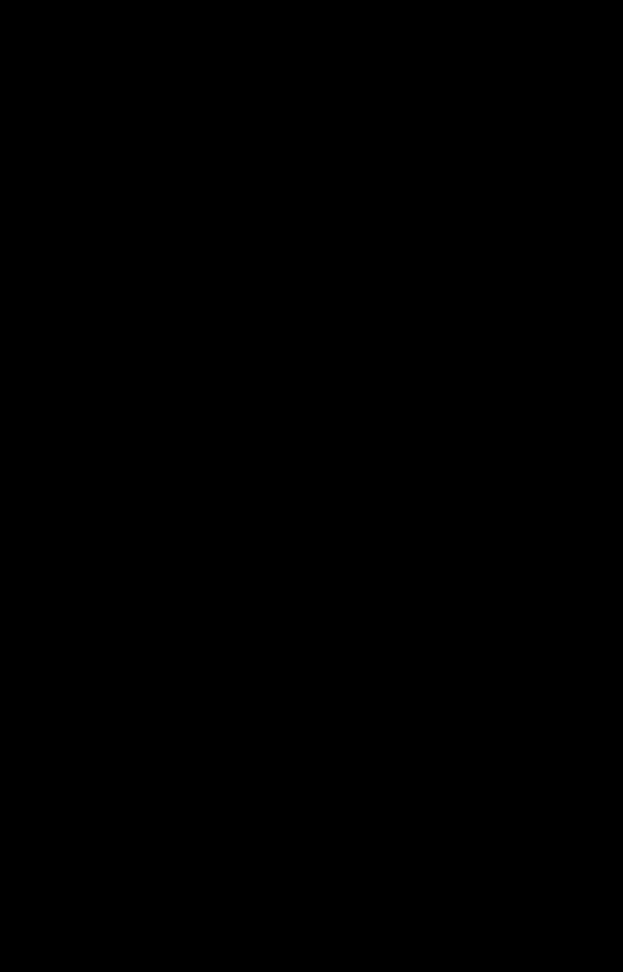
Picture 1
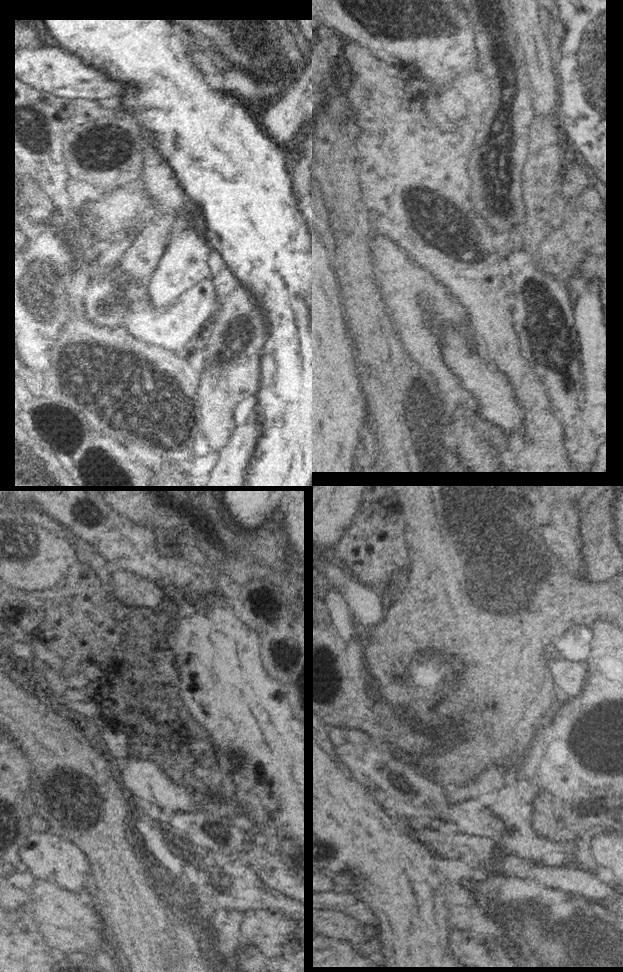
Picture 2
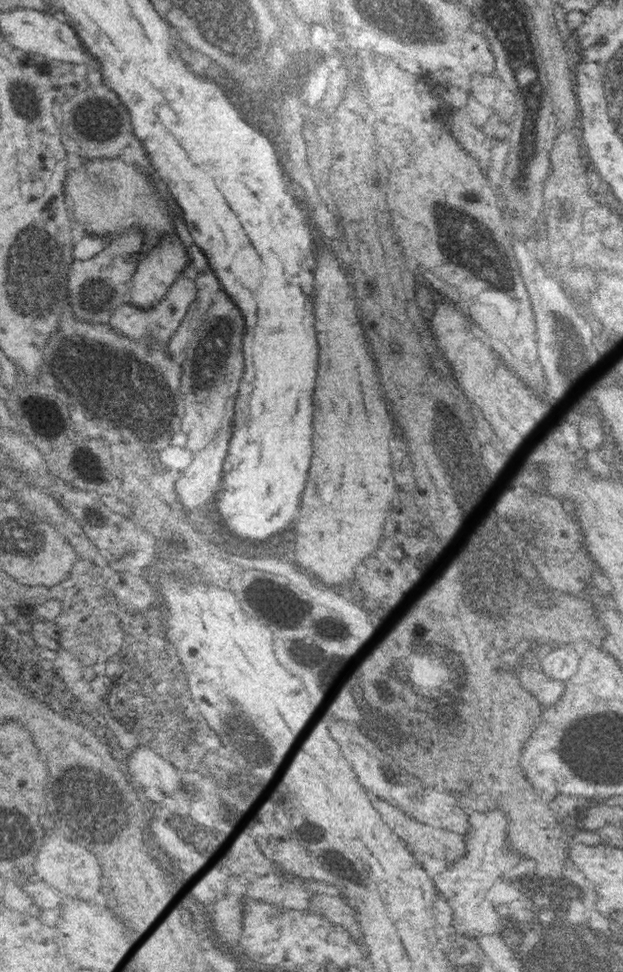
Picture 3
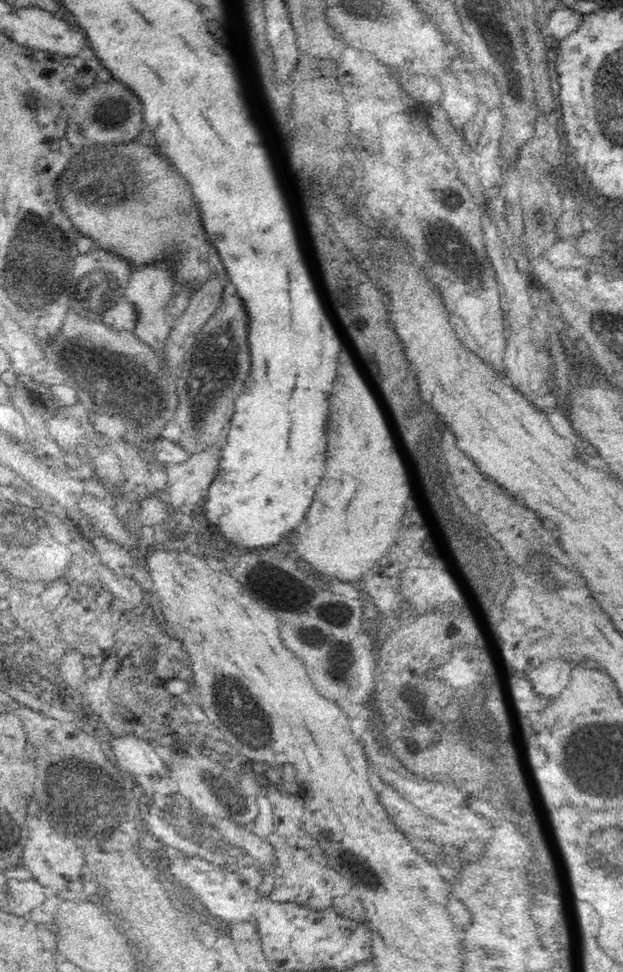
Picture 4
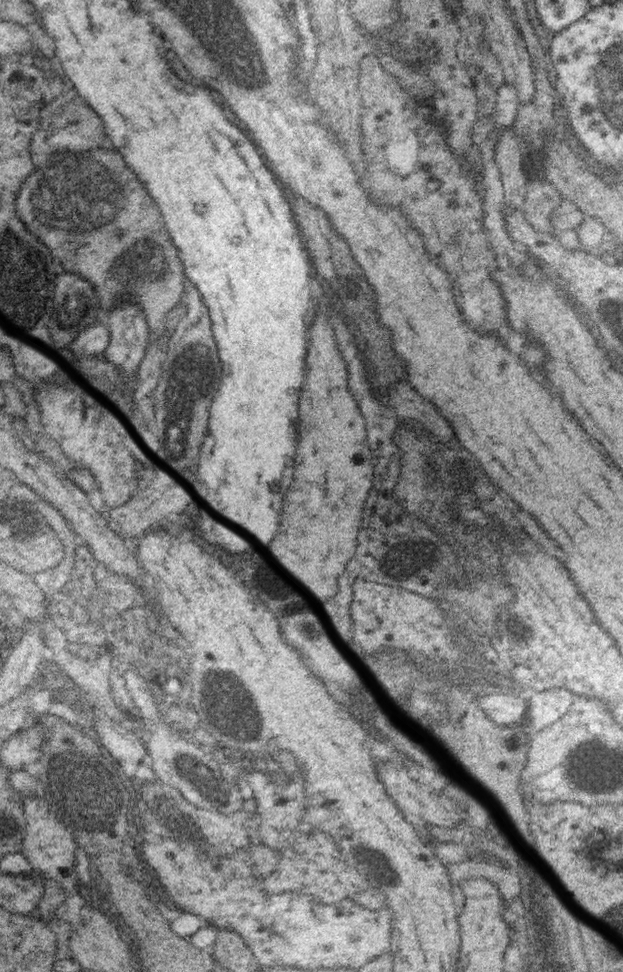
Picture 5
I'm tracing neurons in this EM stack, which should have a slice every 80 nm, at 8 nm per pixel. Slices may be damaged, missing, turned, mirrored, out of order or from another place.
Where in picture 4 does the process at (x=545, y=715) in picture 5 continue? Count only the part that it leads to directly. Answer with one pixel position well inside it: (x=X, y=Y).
(x=549, y=678)

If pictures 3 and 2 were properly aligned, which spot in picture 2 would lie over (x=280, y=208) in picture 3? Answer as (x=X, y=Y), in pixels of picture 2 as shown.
(x=293, y=220)

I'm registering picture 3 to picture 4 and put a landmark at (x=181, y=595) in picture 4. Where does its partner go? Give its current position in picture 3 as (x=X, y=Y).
(x=181, y=606)

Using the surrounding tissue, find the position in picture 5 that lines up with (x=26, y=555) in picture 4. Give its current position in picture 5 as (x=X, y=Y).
(x=26, y=549)

